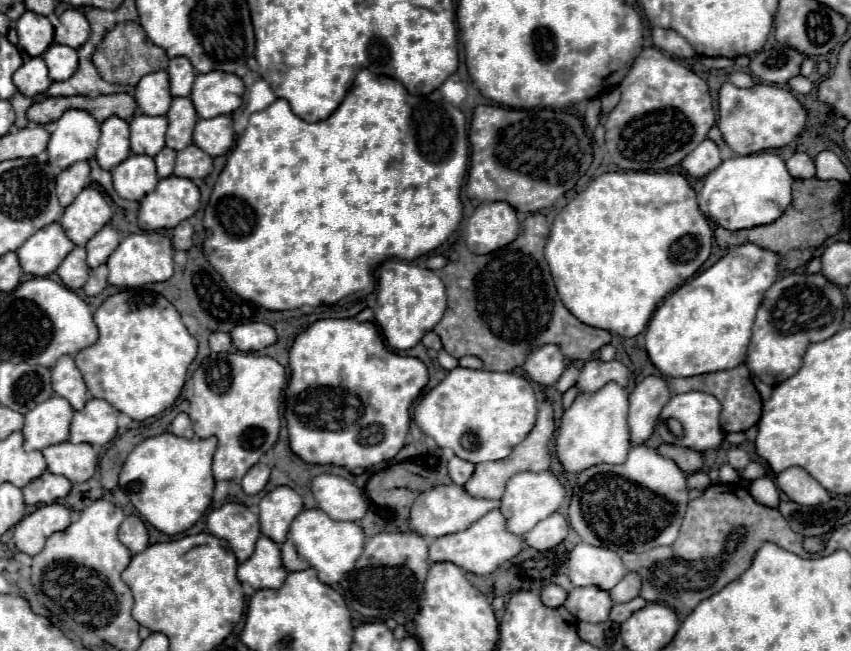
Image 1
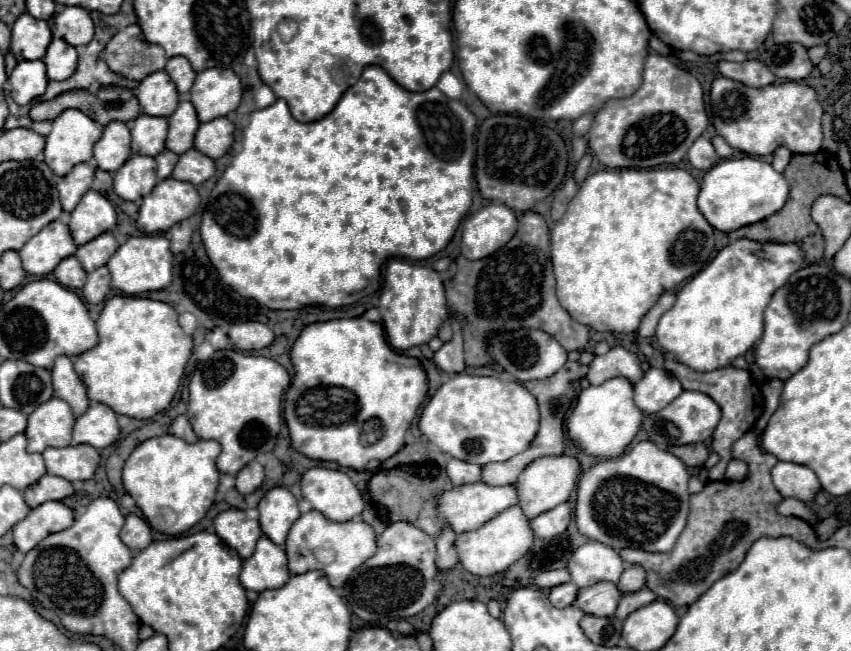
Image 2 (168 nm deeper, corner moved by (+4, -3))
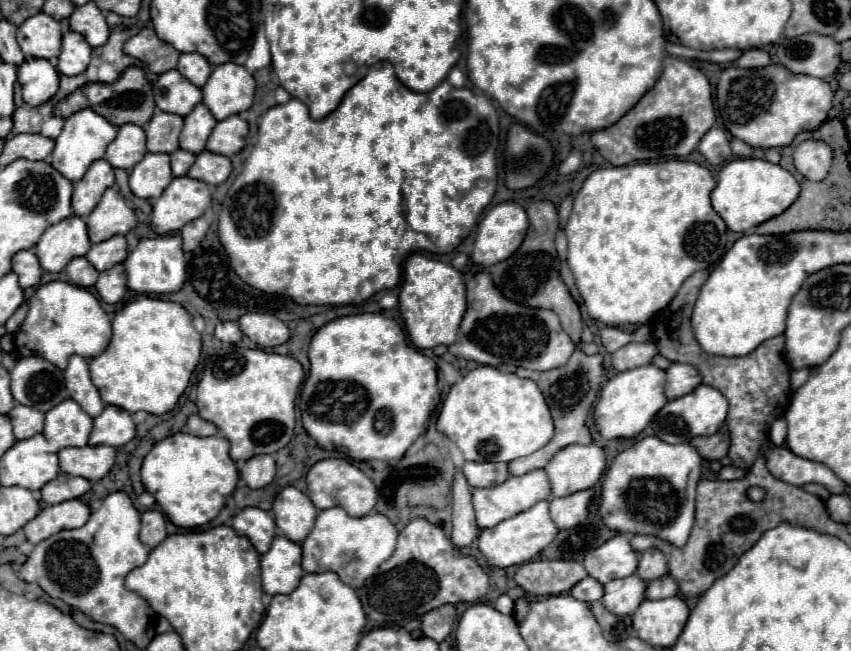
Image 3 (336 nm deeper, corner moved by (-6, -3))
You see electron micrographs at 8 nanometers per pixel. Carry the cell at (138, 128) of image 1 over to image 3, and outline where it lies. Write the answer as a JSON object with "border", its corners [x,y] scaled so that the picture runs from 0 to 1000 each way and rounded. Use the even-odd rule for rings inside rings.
{"border":[[[183,171],[183,177],[169,192],[176,235],[204,235],[209,229],[209,210],[214,201],[214,180]]]}

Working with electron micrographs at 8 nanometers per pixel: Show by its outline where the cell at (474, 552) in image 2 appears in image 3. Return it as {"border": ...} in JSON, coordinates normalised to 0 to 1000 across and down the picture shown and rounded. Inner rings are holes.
{"border":[[[635,770],[627,779],[623,779],[620,785],[613,785],[606,794],[599,794],[578,813],[569,813],[562,828],[562,840],[564,840],[571,865],[576,871],[613,868],[613,865],[620,865],[623,859],[627,859],[637,843],[642,843],[649,834],[649,828],[653,825],[653,819],[658,816],[651,806],[651,800],[646,797],[644,776],[646,776],[644,770]]]}

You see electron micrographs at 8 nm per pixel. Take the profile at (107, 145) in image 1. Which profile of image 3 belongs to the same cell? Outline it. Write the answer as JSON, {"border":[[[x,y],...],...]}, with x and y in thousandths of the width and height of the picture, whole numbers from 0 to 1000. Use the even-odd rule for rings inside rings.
{"border":[[[162,192],[139,195],[136,214],[127,223],[122,244],[132,257],[153,263],[172,238],[172,207]]]}

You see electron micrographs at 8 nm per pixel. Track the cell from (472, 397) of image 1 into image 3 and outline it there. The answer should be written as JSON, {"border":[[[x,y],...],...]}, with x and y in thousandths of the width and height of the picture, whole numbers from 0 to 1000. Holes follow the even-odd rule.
{"border":[[[566,561],[550,570],[519,619],[515,662],[529,671],[548,708],[602,708],[637,690],[651,668],[646,628],[632,591],[625,582],[611,582],[604,573],[590,573]]]}

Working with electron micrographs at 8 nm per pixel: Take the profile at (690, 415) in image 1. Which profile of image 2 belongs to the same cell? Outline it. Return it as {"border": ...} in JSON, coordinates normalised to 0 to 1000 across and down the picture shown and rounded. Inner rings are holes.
{"border":[[[804,601],[785,625],[757,644],[757,659],[764,668],[764,677],[776,687],[790,684],[811,684],[825,680],[825,659],[839,659],[846,647],[846,625],[823,601]]]}

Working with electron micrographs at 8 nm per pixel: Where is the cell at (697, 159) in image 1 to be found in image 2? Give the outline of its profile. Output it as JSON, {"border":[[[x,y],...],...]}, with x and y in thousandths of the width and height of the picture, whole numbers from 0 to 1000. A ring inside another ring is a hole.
{"border":[[[832,207],[820,210],[818,220],[813,223],[813,229],[808,229],[808,247],[813,250],[816,260],[823,260],[823,263],[832,263],[844,250],[844,238],[841,238]]]}

